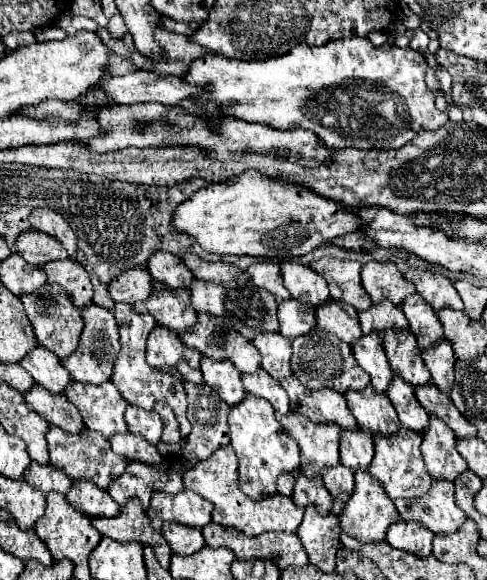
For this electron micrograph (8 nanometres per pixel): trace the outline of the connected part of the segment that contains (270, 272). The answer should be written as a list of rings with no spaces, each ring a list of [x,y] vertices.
[[[276,262],[252,264],[246,272],[250,274],[252,282],[258,288],[264,288],[264,290],[272,292],[276,300],[288,300],[290,298],[290,292],[282,284],[282,274],[280,274],[280,268],[278,268]]]

